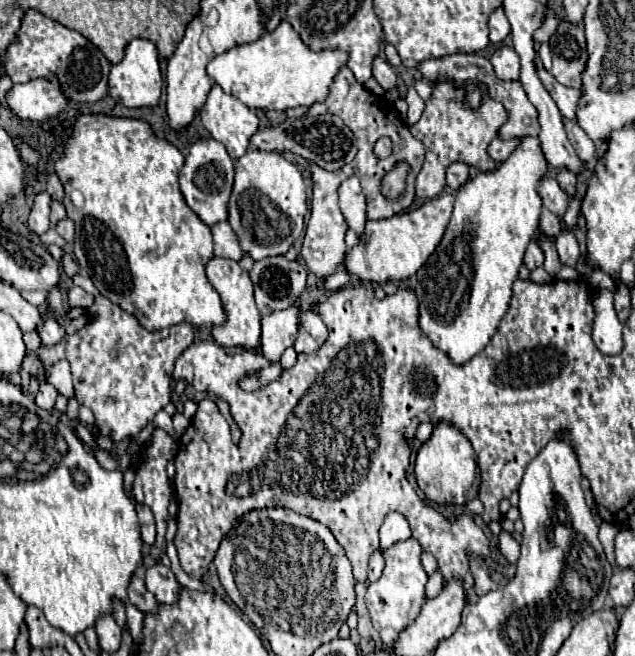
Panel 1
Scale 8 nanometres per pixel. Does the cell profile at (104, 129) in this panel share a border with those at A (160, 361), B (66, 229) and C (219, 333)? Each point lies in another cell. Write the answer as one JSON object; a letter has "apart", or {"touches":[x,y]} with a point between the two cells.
{"A":{"touches":[132,314]},"B":{"touches":[74,228]},"C":{"touches":[218,293]}}

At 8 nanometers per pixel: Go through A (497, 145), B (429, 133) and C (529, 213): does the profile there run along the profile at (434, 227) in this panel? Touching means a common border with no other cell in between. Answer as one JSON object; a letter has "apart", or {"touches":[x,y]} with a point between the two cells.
{"A":"apart","B":{"touches":[436,196]},"C":{"touches":[440,240]}}

